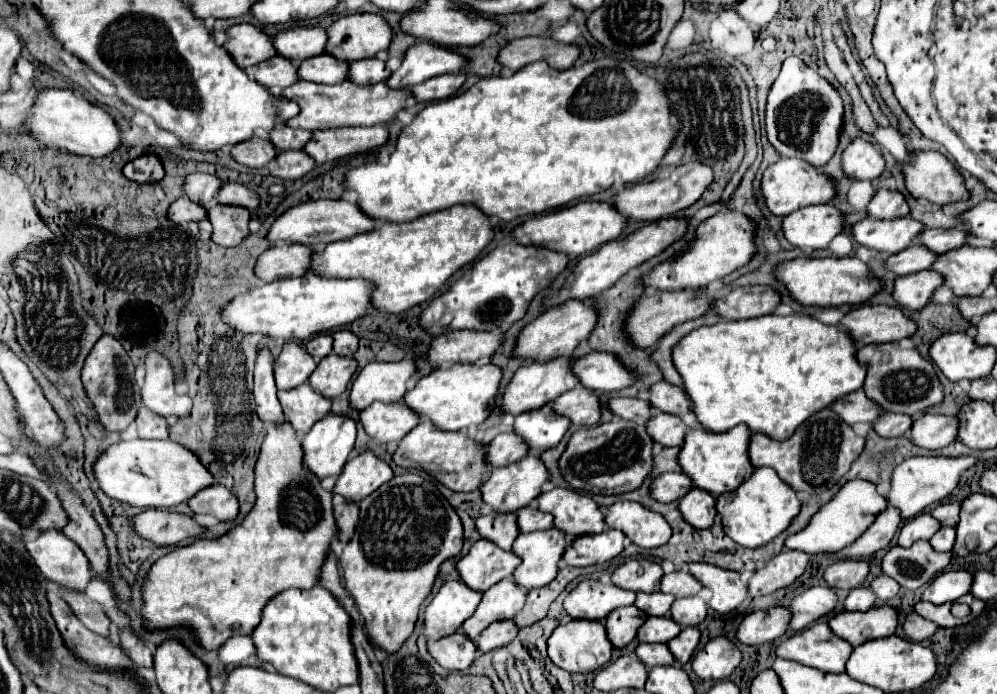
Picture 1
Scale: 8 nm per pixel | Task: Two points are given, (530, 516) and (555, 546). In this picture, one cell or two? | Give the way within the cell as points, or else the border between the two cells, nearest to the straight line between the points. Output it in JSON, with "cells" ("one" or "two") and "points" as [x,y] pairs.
{"cells":"two","points":[[520,533],[548,530],[549,528],[554,527]]}

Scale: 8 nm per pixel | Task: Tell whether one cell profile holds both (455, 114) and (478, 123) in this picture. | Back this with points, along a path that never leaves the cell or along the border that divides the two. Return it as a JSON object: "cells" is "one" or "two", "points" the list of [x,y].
{"cells":"one","points":[[466,119]]}

